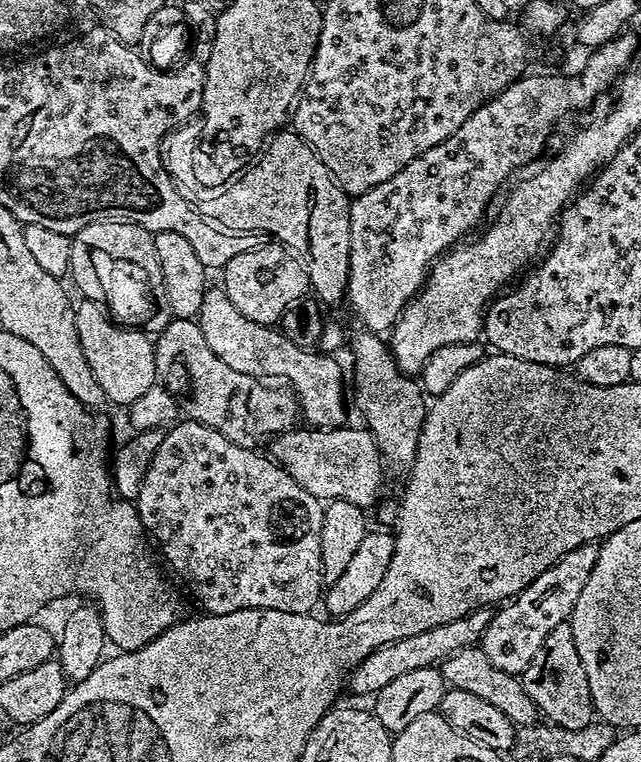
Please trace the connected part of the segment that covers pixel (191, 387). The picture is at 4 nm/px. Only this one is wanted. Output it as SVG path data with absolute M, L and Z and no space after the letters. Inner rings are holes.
M193 319L170 320L164 330L159 334L154 344L156 349L155 368L159 381L175 396L187 394L186 402L182 408L186 410L185 415L200 424L208 425L217 429L223 436L230 438L236 445L243 448L255 449L260 442L264 443L280 432L288 431L293 427L299 417L299 401L295 395L281 385L270 388L263 379L248 374L240 374L233 370L222 358L218 358L203 337L201 328Z

